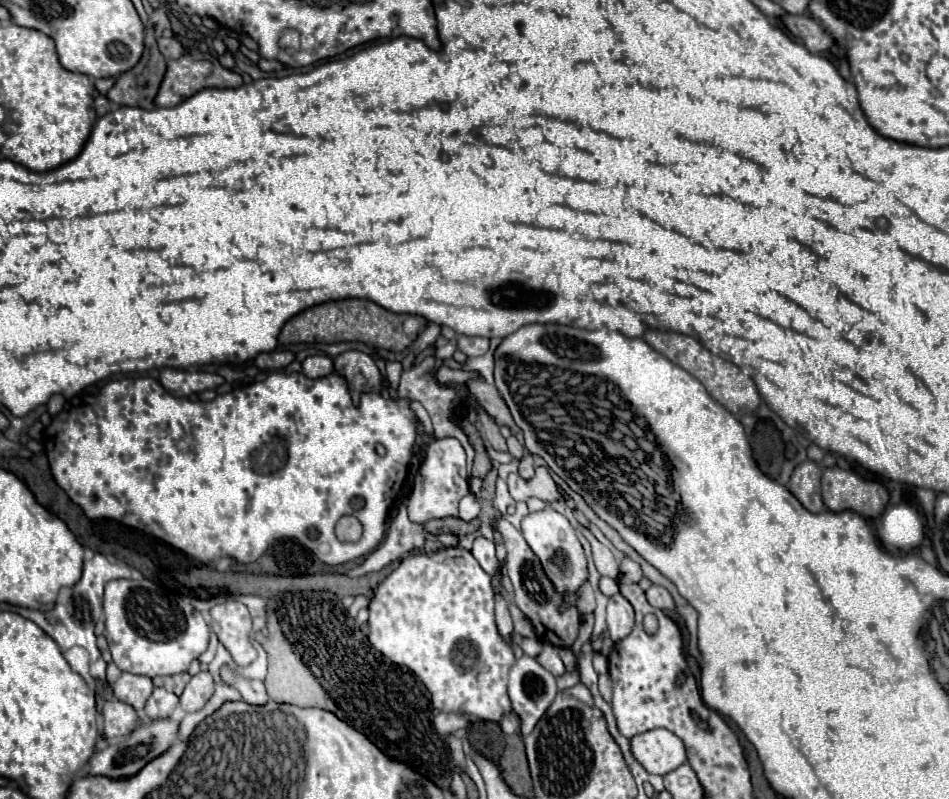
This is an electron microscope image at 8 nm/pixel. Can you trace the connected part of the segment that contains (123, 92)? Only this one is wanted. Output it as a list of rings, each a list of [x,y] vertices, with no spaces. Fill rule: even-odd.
[[[152,29],[146,31],[146,49],[140,63],[128,73],[120,75],[116,85],[108,91],[108,99],[116,105],[152,109],[160,81],[166,73],[166,59],[162,57],[156,35]]]

